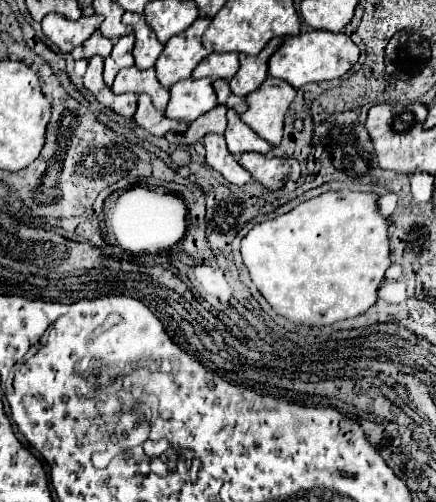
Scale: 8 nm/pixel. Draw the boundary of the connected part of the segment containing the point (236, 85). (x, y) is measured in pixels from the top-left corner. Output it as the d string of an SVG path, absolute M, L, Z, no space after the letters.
M272 39L260 55L240 55L240 69L230 79L232 93L246 97L254 89L258 89L262 85L262 81L268 77L268 59L282 43L284 43L284 39Z

